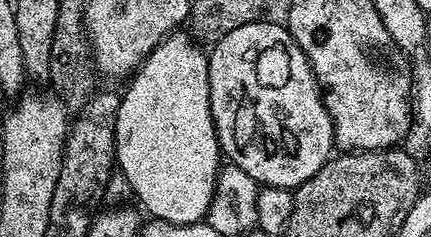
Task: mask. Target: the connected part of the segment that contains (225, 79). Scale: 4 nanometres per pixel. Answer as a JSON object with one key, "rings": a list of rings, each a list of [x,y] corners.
{"rings":[[[259,19],[228,31],[228,35],[213,42],[210,59],[210,106],[214,126],[218,132],[218,144],[229,164],[248,171],[253,181],[261,186],[297,189],[320,167],[324,167],[336,149],[334,121],[326,109],[324,90],[306,53],[296,43],[285,24]]]}

